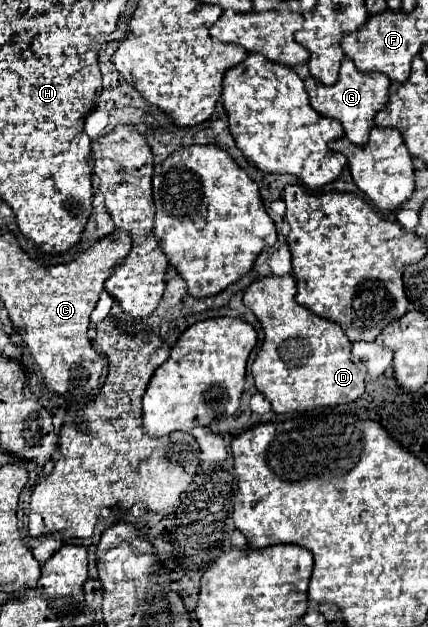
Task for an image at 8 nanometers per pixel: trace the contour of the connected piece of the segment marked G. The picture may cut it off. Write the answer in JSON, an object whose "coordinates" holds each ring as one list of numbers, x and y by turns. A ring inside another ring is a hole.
{"coordinates":[[344,57,340,67,340,79,332,87,326,87,312,77,306,79,306,91,310,95,312,109,328,119,340,121,346,137,358,147,364,147,368,143,370,131,374,127,374,113,378,113,378,109,384,109,388,105,388,87,390,87,388,77,384,77,382,73,370,73,370,75,360,73,348,57]]}

